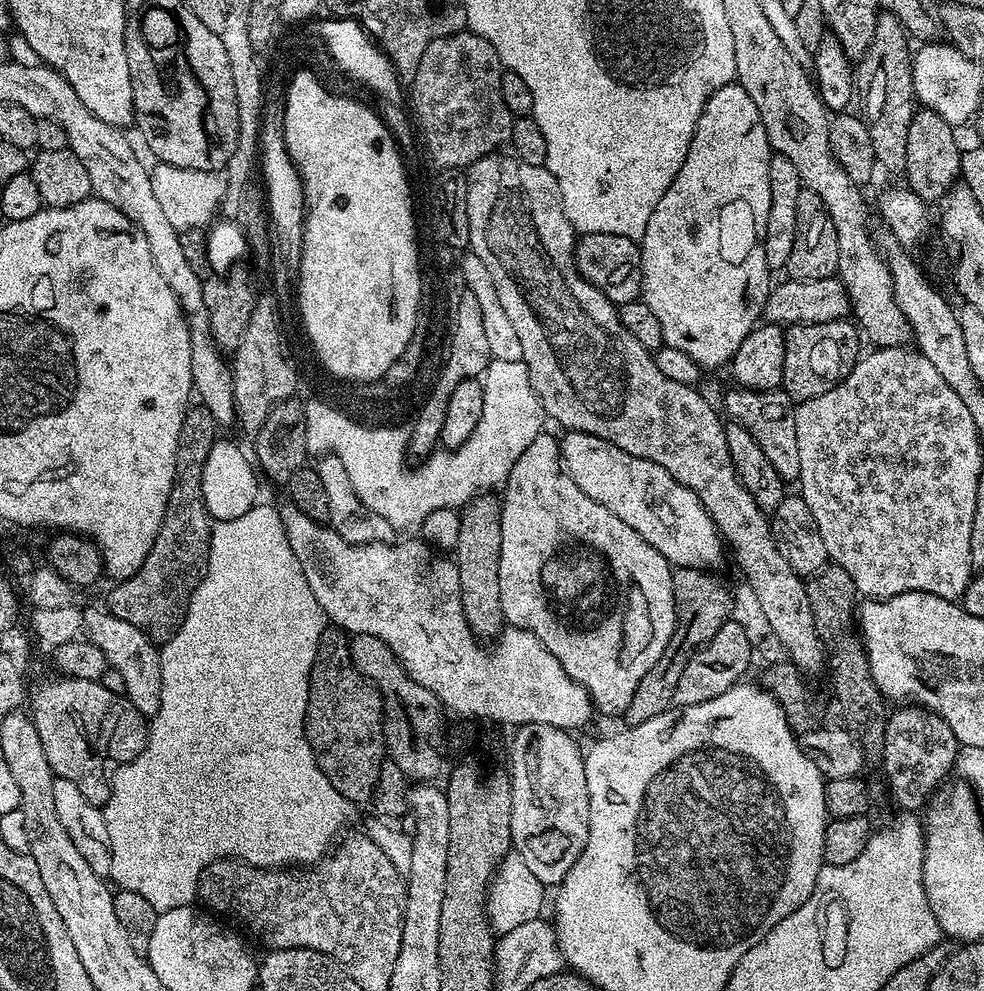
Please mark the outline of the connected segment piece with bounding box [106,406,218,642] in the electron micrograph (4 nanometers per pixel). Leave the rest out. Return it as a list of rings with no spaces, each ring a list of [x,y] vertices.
[[[203,406],[189,407],[188,412],[182,418],[182,430],[178,430],[178,446],[176,447],[176,457],[174,458],[174,482],[172,483],[172,489],[170,490],[170,498],[166,502],[166,510],[164,511],[164,517],[162,518],[162,526],[158,530],[158,538],[154,538],[154,546],[150,550],[150,554],[146,554],[146,562],[142,562],[142,566],[134,573],[129,580],[121,580],[108,592],[108,598],[106,598],[106,605],[109,613],[118,618],[122,618],[125,622],[130,622],[131,625],[136,626],[138,630],[144,631],[149,639],[155,642],[163,642],[169,640],[170,637],[180,629],[180,624],[184,621],[184,616],[188,612],[190,606],[190,598],[194,594],[194,590],[200,585],[200,579],[204,577],[204,570],[208,567],[208,547],[212,541],[212,526],[213,519],[208,515],[206,510],[206,502],[202,498],[202,470],[206,467],[206,458],[210,454],[213,444],[218,439],[218,425],[215,418],[210,414],[210,410]]]

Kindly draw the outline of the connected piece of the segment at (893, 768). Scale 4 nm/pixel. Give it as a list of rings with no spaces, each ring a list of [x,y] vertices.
[[[900,706],[891,713],[884,735],[884,776],[886,781],[886,792],[900,808],[905,808],[905,813],[912,814],[915,808],[923,809],[931,801],[934,793],[945,783],[944,778],[948,771],[951,773],[956,766],[956,756],[959,754],[962,745],[954,738],[954,730],[941,718],[929,712],[923,706]]]

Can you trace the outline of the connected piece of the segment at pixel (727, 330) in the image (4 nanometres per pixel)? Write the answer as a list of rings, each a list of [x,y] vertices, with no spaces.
[[[738,82],[722,86],[708,98],[704,113],[698,118],[698,126],[694,130],[694,138],[686,150],[686,158],[682,162],[682,170],[670,182],[670,190],[662,194],[662,202],[650,214],[650,222],[646,222],[646,234],[639,240],[640,246],[640,294],[646,306],[658,318],[662,326],[662,338],[667,347],[674,350],[682,350],[693,362],[700,365],[701,369],[720,368],[731,361],[733,354],[742,346],[742,338],[750,334],[756,327],[764,312],[764,304],[767,302],[770,291],[768,275],[770,269],[766,262],[766,250],[764,249],[764,235],[766,234],[766,222],[770,218],[770,162],[773,158],[772,147],[766,138],[766,126],[762,126],[762,118],[758,115],[758,106],[750,99],[750,94]]]

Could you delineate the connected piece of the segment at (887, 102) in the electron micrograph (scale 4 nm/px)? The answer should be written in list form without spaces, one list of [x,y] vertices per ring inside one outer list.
[[[890,10],[881,11],[876,17],[874,26],[874,38],[868,43],[864,55],[859,57],[854,68],[854,80],[864,91],[864,112],[863,119],[870,130],[870,143],[874,146],[876,163],[881,169],[888,172],[903,173],[906,166],[906,138],[910,134],[910,118],[914,111],[914,97],[912,95],[912,54],[913,49],[908,48],[910,37],[905,32],[902,22]]]

